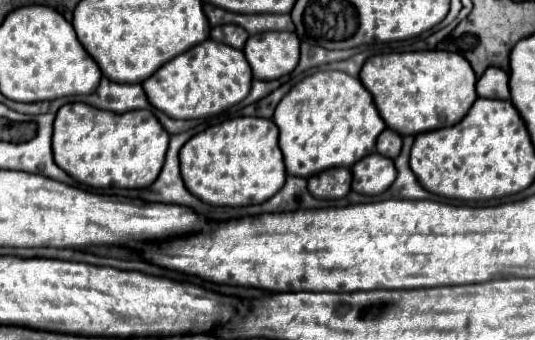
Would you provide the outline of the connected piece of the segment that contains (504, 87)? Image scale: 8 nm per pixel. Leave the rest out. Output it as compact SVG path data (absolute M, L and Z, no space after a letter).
M487 68L477 80L477 96L509 100L509 76L501 68Z

